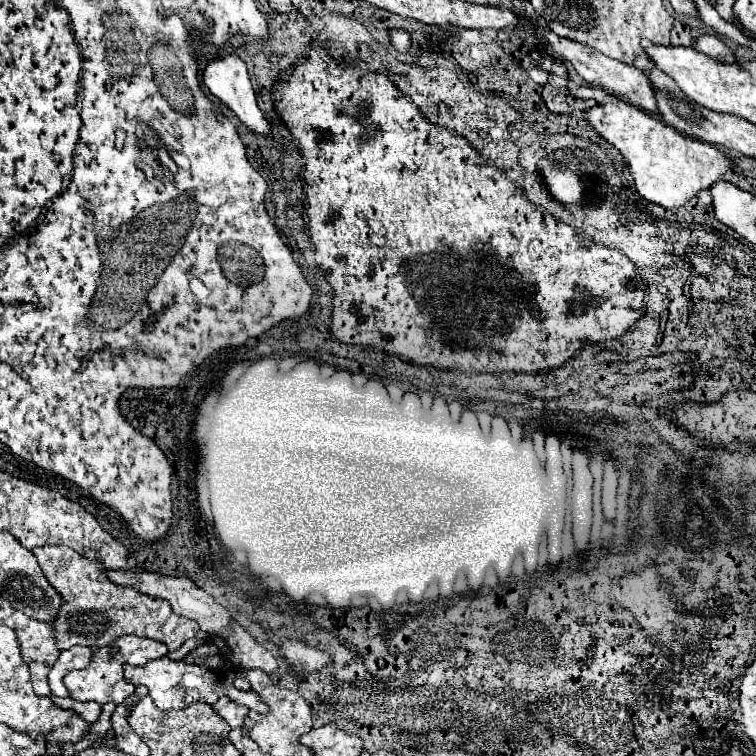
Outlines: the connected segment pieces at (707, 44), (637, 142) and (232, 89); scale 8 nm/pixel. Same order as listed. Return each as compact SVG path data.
M702 35L698 39L694 39L694 45L692 45L696 51L704 53L706 57L714 59L714 61L724 61L724 63L732 63L734 61L734 53L716 37L712 35Z
M576 85L568 89L572 95L586 95L586 99L594 99L598 103L594 109L586 111L586 119L606 141L622 151L626 165L632 171L636 189L644 199L664 209L674 209L686 205L692 197L696 197L698 191L710 189L716 181L728 179L732 175L730 181L735 184L734 175L740 177L734 171L734 161L724 151L710 143L682 135L660 117L646 113L644 109L638 109L636 105L630 105L594 85Z
M224 55L222 59L214 59L206 65L204 69L204 85L208 87L208 91L218 97L222 103L226 103L234 113L236 117L254 133L254 135L260 135L260 137L272 137L272 131L270 131L270 123L266 121L266 117L262 115L258 103L256 103L256 95L254 95L254 89L252 89L252 83L250 83L250 77L248 77L248 71L246 71L246 63L238 57L238 55Z

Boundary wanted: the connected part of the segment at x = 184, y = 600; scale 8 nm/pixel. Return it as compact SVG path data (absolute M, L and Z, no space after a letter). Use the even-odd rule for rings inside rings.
M118 569L118 571L106 571L108 579L116 585L122 587L132 587L140 593L146 593L150 597L160 597L166 599L172 605L172 611L198 621L200 629L204 633L218 633L230 627L230 613L218 605L210 595L206 595L198 585L194 585L190 579L186 577L168 577L168 575L158 575L158 573L146 573L146 571L134 571L134 569Z

